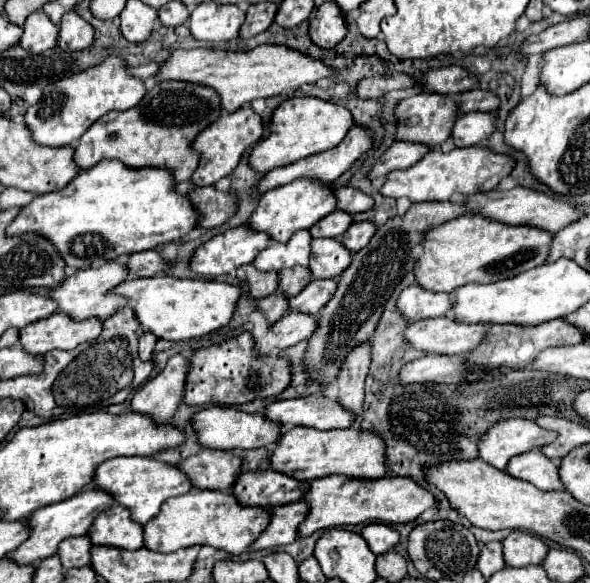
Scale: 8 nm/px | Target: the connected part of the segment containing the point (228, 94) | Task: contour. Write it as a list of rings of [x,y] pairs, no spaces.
[[[258,46],[250,52],[220,52],[220,50],[174,50],[160,70],[156,72],[156,82],[164,80],[186,80],[192,84],[206,84],[214,88],[222,100],[222,108],[234,112],[254,98],[278,96],[286,90],[298,90],[302,84],[316,82],[320,78],[332,76],[332,70],[320,60],[306,56],[302,52],[290,50],[286,46]]]

